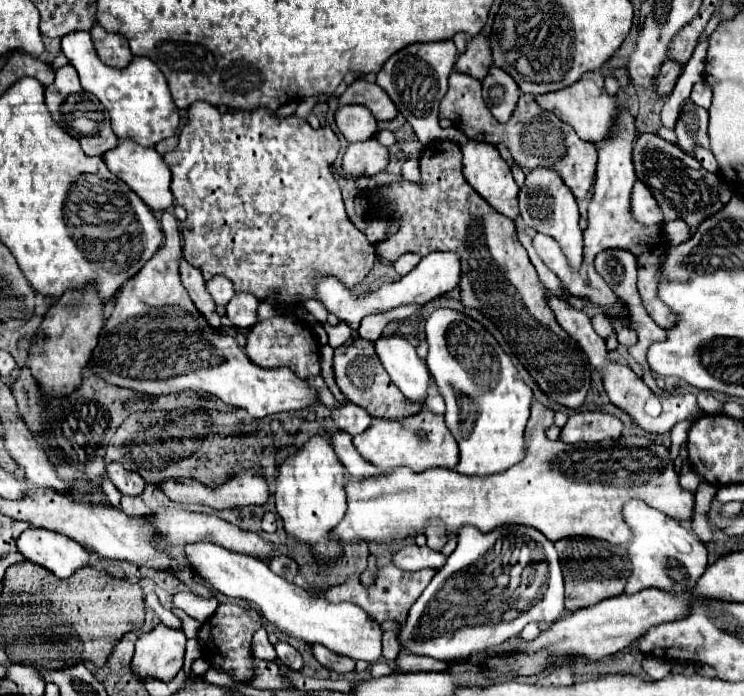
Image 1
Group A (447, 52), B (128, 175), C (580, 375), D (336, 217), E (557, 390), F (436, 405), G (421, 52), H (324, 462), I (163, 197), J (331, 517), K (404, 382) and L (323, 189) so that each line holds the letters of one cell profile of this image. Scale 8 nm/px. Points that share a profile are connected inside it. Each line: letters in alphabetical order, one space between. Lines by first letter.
A G
B I
C E
D L
F
H J
K

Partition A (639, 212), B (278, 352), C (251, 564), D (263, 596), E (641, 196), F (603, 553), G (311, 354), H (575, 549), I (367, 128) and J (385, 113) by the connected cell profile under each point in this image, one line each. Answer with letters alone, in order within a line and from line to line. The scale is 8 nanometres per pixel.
A E
B G
C D
F H
I
J

